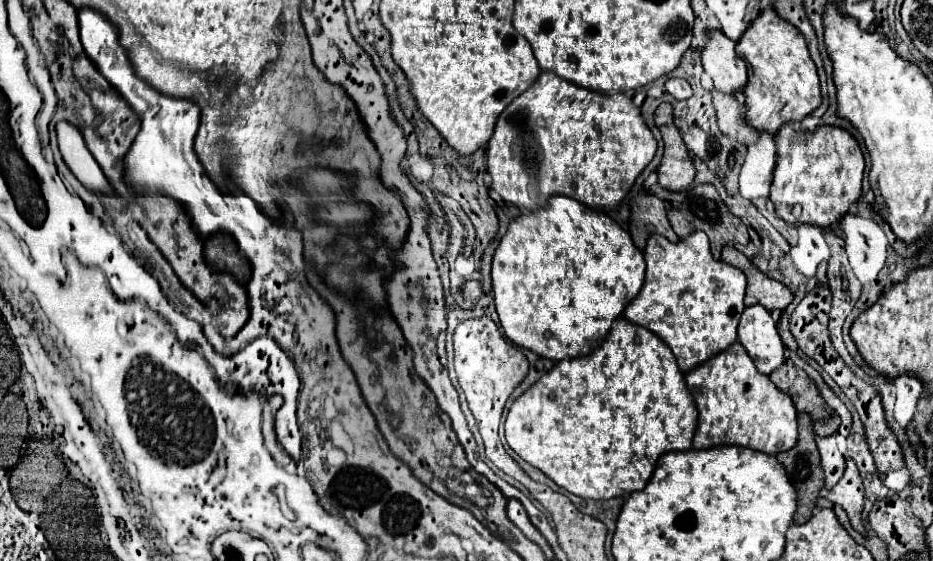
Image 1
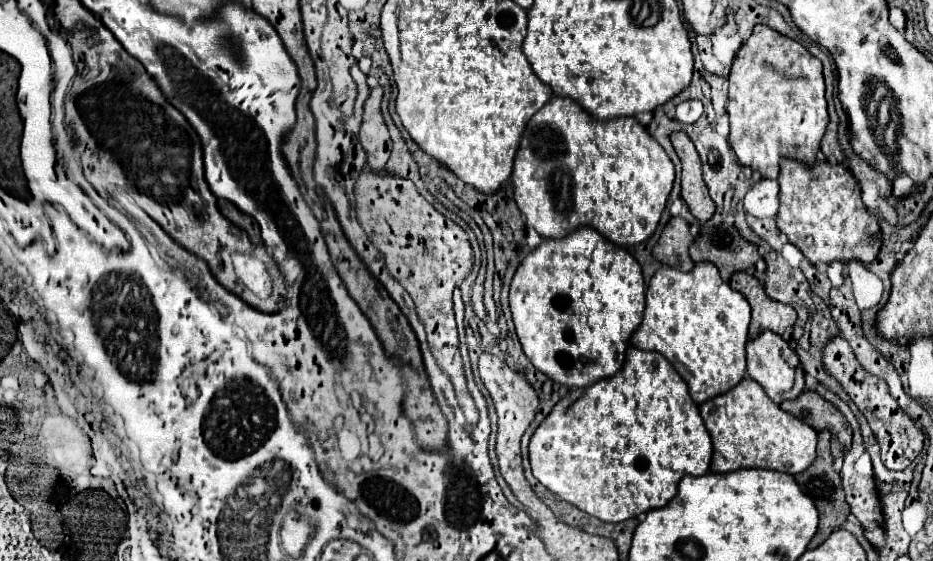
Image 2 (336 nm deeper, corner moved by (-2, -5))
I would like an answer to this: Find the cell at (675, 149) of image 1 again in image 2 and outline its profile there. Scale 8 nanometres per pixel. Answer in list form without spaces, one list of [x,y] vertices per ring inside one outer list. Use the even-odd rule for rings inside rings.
[[[673,132],[671,142],[675,146],[677,156],[681,158],[681,164],[683,164],[681,198],[699,222],[707,222],[715,214],[715,204],[713,204],[709,190],[701,176],[699,154],[697,154],[691,138],[685,132]]]

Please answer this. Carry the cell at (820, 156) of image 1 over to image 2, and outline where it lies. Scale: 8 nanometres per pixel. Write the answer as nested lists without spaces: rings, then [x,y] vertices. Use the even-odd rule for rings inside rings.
[[[783,158],[777,182],[781,188],[779,190],[781,206],[777,212],[777,226],[789,238],[789,242],[803,252],[803,256],[811,264],[819,264],[819,262],[829,264],[833,260],[841,260],[841,262],[859,260],[863,264],[871,264],[877,258],[881,244],[883,244],[881,226],[877,222],[877,216],[869,214],[869,210],[865,208],[857,180],[845,166],[841,166],[841,164],[831,166],[829,162],[817,162],[813,166],[805,166],[797,160]]]

